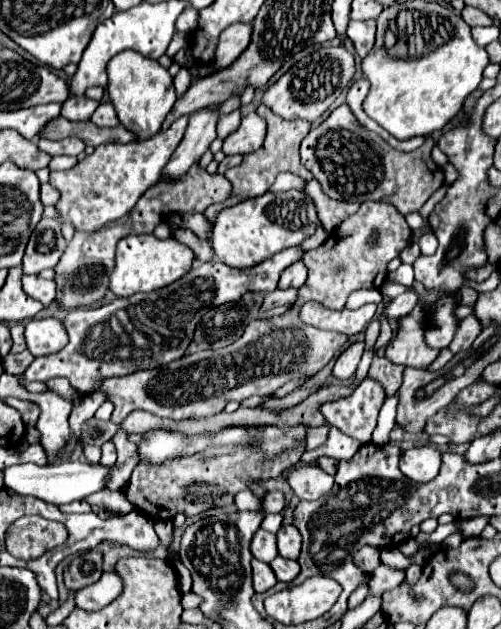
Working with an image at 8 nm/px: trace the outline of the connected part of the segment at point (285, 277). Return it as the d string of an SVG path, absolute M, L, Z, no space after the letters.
M297 261L295 265L287 267L283 273L281 273L281 279L279 279L279 287L281 289L287 289L287 287L301 287L307 279L307 267L303 261Z

